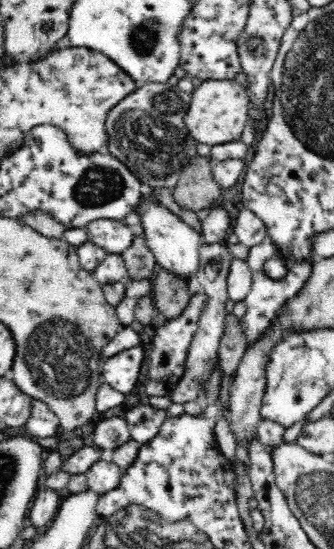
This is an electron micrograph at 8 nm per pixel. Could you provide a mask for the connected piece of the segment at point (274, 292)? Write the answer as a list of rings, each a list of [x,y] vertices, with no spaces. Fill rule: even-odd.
[[[266,238],[259,245],[250,247],[246,262],[251,268],[252,284],[249,293],[244,299],[244,304],[247,307],[246,314],[240,319],[240,322],[242,323],[243,333],[249,349],[249,344],[252,344],[259,336],[262,336],[262,333],[269,326],[274,324],[274,319],[282,312],[287,300],[295,297],[303,289],[304,283],[310,278],[313,262],[301,261],[301,263],[298,263],[294,259],[284,257],[276,249],[274,243],[270,241],[270,238]],[[275,256],[281,258],[285,262],[285,266],[287,266],[287,273],[285,273],[285,277],[281,281],[273,281],[273,278],[265,275],[264,272],[264,263]]]

